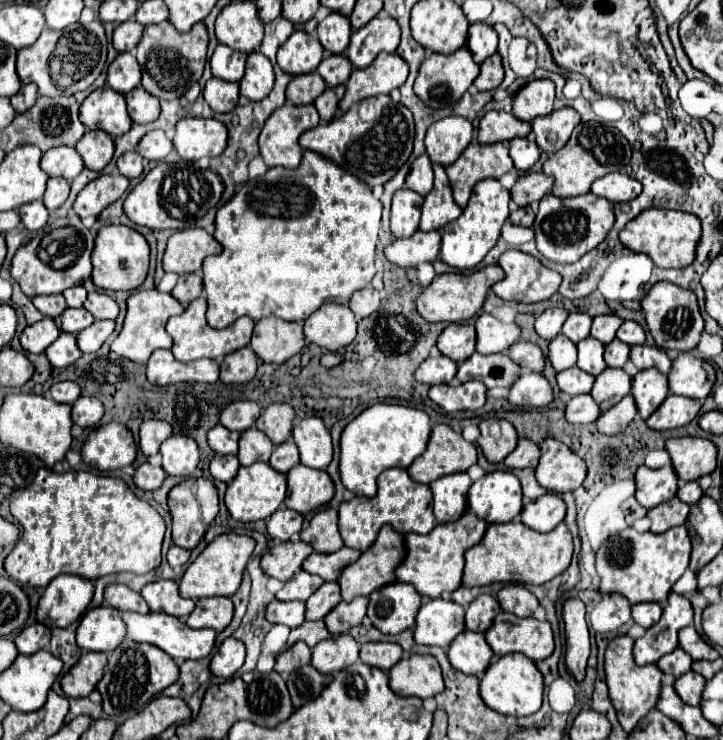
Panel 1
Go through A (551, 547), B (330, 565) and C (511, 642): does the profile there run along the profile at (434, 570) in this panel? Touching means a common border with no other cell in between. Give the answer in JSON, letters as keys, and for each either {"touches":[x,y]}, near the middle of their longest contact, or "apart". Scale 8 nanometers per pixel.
{"A":{"touches":[469,548]},"B":"apart","C":"apart"}

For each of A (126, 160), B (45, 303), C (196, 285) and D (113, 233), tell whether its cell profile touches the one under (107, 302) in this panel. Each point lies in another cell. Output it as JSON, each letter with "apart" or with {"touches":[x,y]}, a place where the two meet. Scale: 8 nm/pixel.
{"A":"apart","B":"apart","C":"apart","D":{"touches":[105,291]}}

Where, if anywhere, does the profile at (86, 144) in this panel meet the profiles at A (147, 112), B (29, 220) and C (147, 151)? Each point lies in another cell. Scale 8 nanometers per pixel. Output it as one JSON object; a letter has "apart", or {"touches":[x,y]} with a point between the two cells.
{"A":"apart","B":"apart","C":"apart"}

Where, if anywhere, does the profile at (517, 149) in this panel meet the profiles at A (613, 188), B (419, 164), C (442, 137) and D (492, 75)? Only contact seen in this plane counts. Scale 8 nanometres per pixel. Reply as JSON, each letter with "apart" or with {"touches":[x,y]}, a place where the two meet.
{"A":"apart","B":"apart","C":"apart","D":"apart"}

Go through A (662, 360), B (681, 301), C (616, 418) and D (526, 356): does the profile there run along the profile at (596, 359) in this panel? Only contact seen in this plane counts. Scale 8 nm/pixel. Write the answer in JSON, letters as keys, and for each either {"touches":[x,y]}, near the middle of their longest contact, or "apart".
{"A":"apart","B":"apart","C":"apart","D":"apart"}

